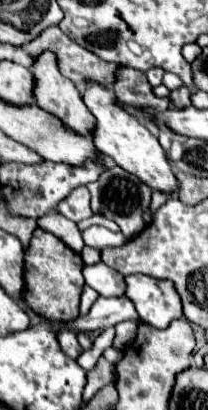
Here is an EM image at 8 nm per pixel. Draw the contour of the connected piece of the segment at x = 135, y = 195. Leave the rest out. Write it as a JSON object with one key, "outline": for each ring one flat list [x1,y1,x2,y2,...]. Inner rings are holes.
{"outline":[[110,166,106,168,100,178,92,184,88,184,88,190,92,194,92,212,94,214,102,214,110,220,114,220,116,224,120,224,120,228,124,230,124,234,128,238,134,238,134,234,140,234,146,226,146,222,142,222,142,214,150,208,150,194,152,190,138,180,138,176,122,170,120,166]]}

